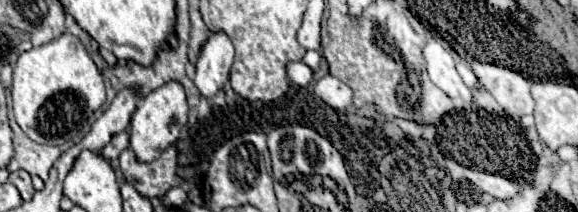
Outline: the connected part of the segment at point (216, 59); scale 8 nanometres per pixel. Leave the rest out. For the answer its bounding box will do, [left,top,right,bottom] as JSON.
[195,30,235,98]

